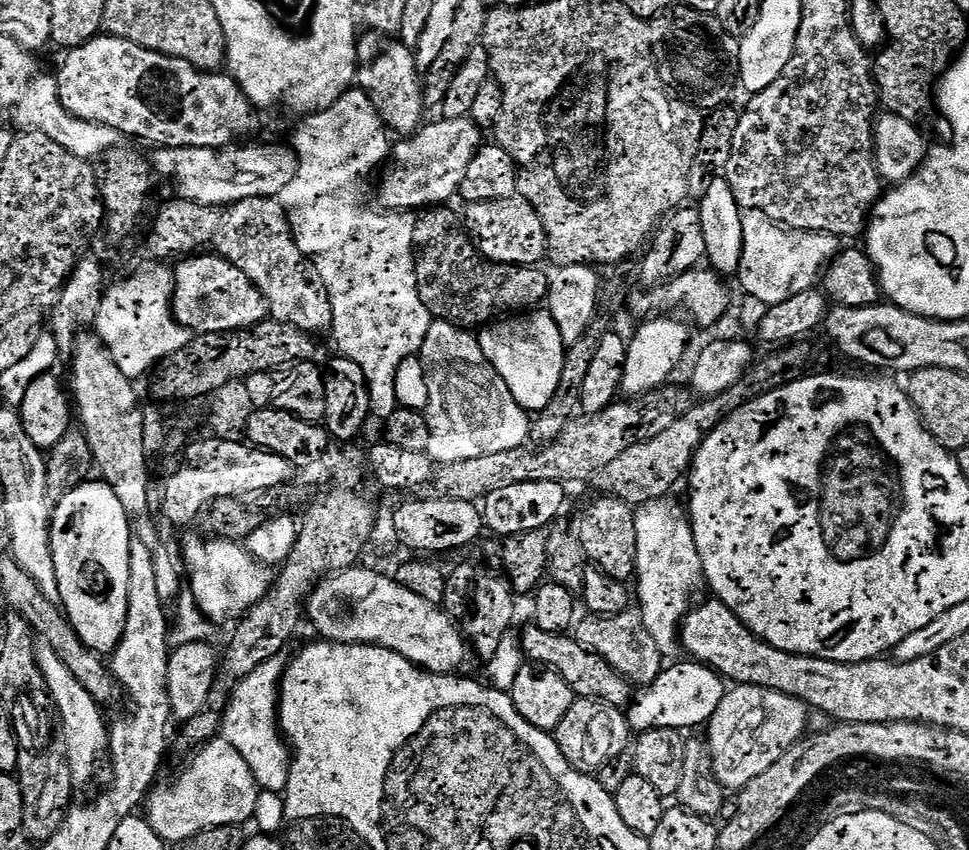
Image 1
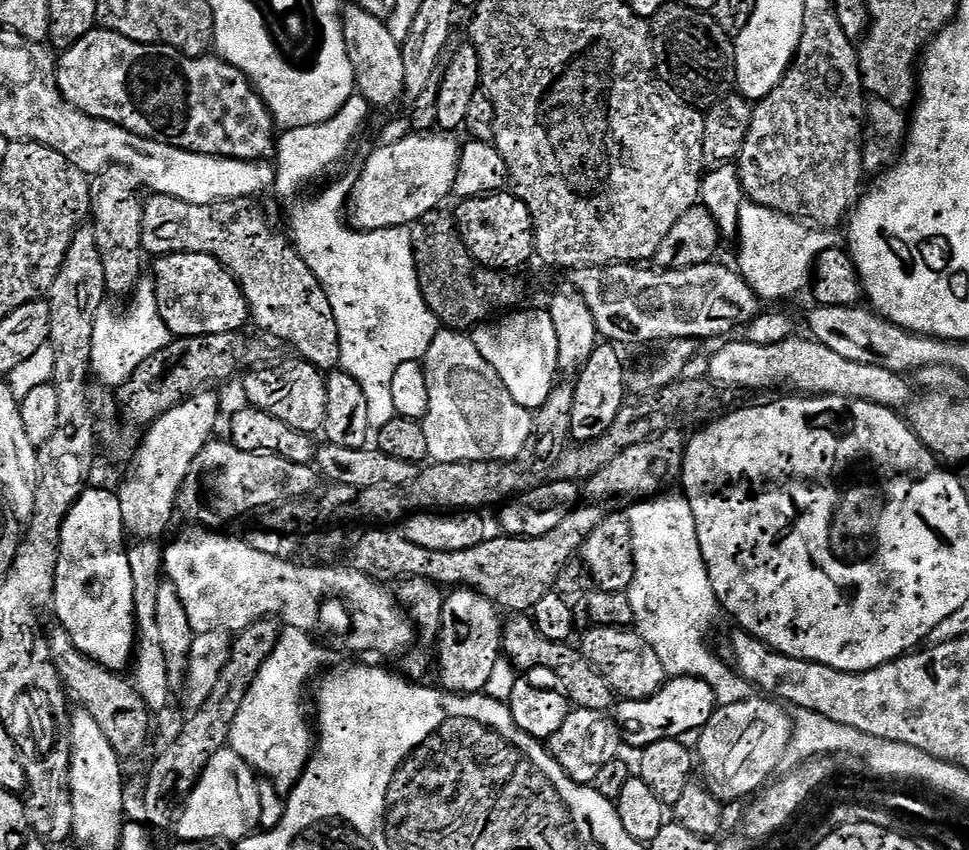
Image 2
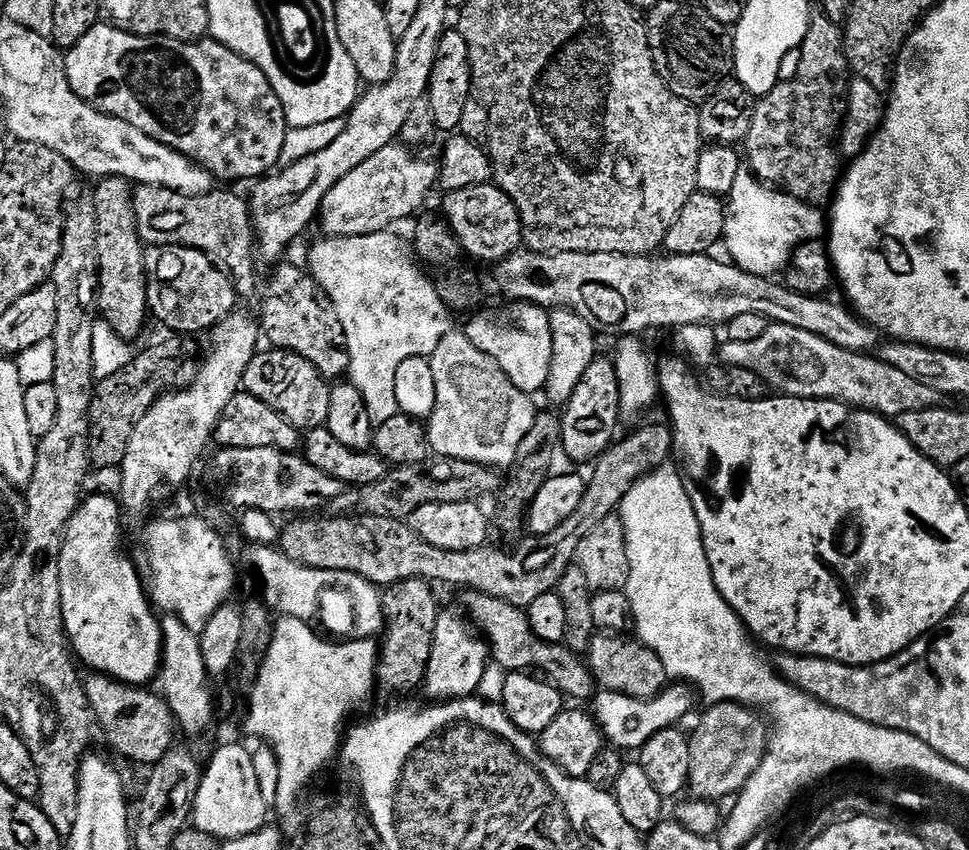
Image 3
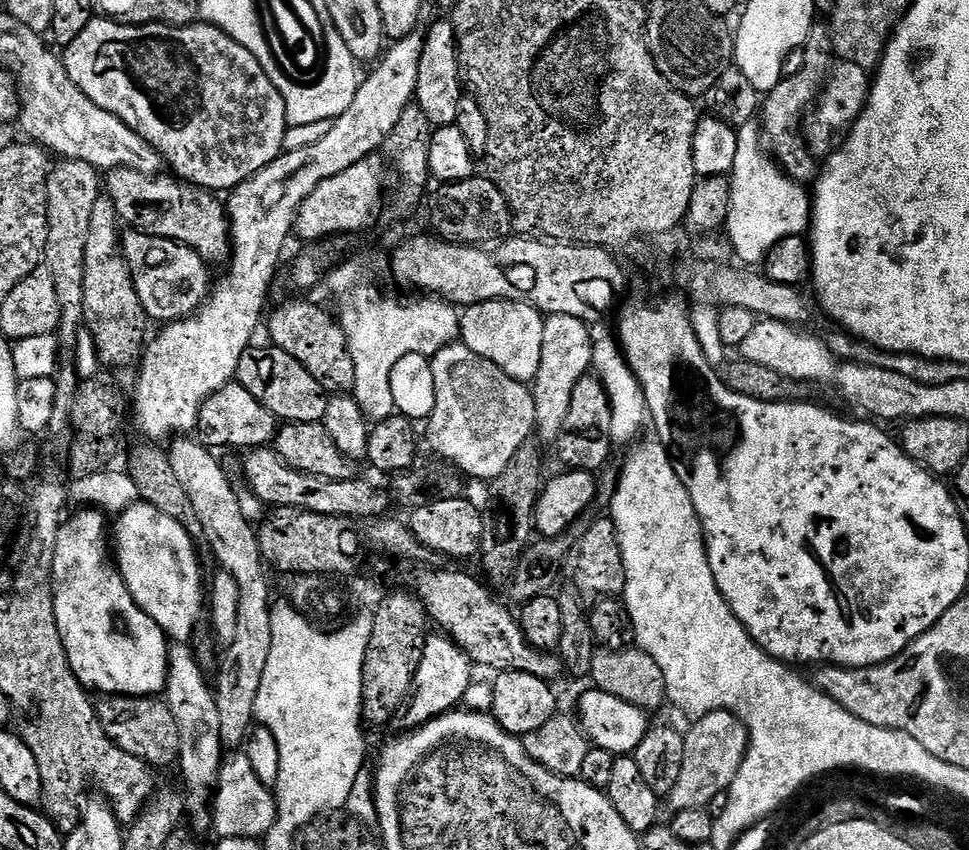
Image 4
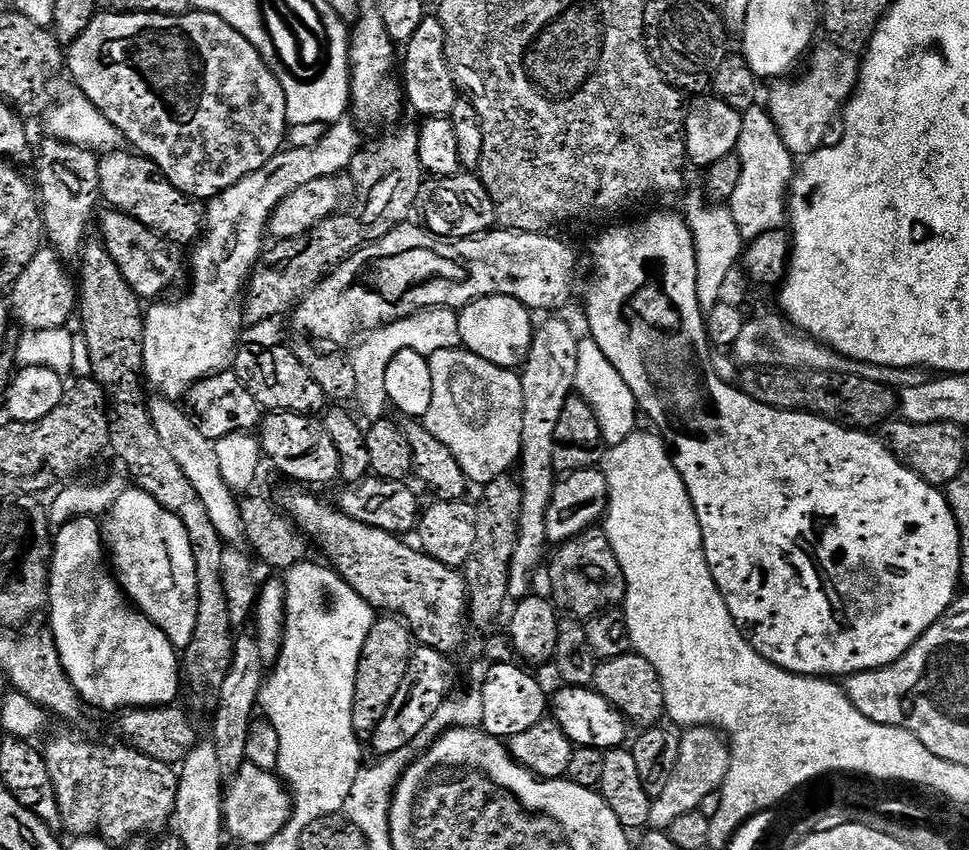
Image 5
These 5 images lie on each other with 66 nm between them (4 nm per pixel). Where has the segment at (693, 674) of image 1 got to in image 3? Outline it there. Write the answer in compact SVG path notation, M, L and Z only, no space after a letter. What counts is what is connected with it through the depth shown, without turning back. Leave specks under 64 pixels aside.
M680 682L665 687L663 692L649 700L600 690L591 701L590 711L596 718L596 725L604 733L605 741L613 749L639 750L646 742L650 742L650 738L654 738L654 734L667 728L675 728L681 723L679 720L692 708L692 696L694 700L693 689Z

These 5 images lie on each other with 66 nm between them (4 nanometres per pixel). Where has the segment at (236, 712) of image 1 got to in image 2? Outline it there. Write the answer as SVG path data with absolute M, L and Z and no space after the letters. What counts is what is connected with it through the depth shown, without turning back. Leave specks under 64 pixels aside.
M285 627L281 631L280 640L270 658L266 658L262 670L258 670L258 678L254 678L228 735L232 751L251 764L253 769L265 768L268 771L265 772L267 779L272 780L283 794L291 792L292 787L300 781L300 774L314 751L314 728L308 725L304 691L312 675L325 667L323 664L328 656L312 639L309 633L297 628Z

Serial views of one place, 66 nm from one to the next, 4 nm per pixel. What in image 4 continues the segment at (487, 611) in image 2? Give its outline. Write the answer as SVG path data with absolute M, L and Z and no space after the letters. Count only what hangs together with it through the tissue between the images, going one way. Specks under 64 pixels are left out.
M429 635L422 646L422 660L418 662L418 670L414 674L412 688L408 691L408 699L404 701L404 706L398 713L398 724L401 724L404 730L415 730L435 720L437 716L444 716L447 712L457 709L462 704L467 688L474 681L472 671L472 661L449 636Z

